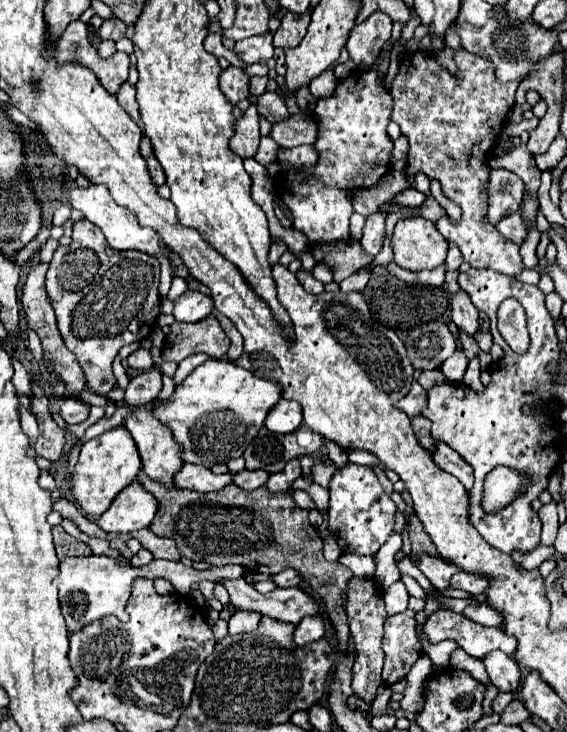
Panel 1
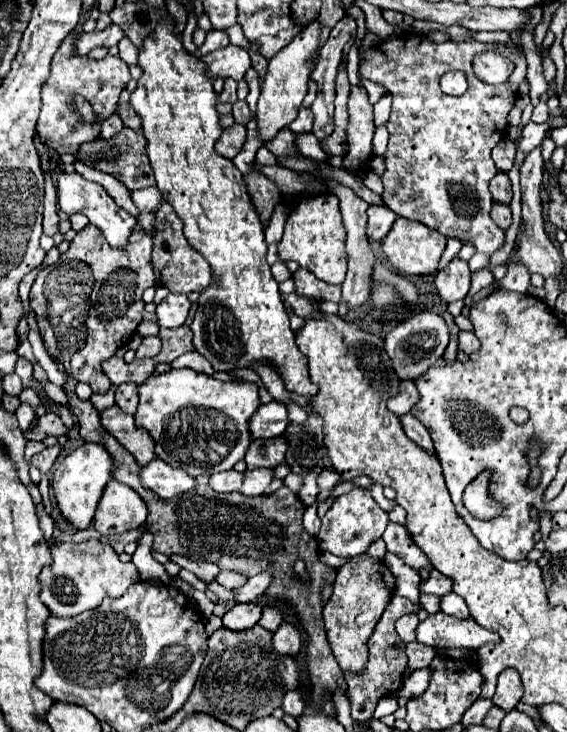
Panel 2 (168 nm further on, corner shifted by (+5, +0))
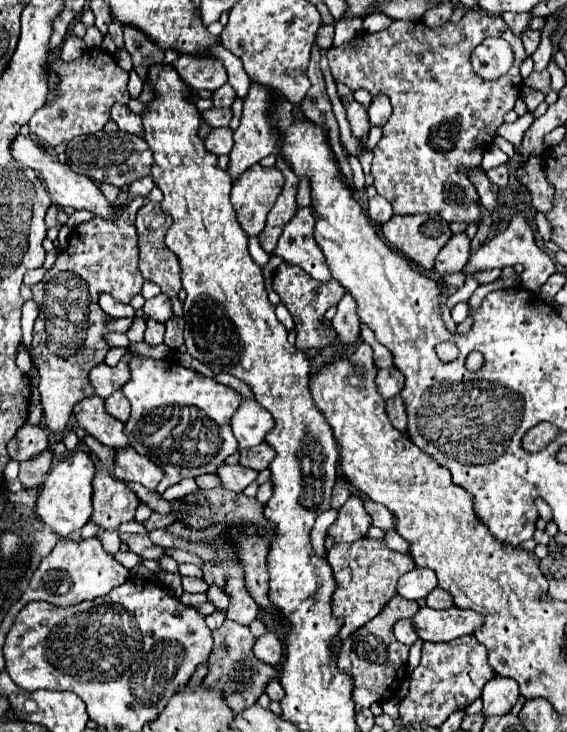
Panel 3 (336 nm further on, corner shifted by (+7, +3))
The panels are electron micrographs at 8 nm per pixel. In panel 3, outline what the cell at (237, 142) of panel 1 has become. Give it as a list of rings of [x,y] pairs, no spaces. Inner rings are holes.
[[[229,127],[213,129],[205,139],[205,149],[213,155],[229,155],[233,147],[233,131]]]

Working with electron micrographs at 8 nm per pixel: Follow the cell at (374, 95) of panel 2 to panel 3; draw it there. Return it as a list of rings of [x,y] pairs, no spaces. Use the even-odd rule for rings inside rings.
[[[373,97],[373,103],[371,107],[367,109],[369,111],[369,123],[371,127],[383,127],[389,119],[389,113],[391,113],[391,105],[389,105],[389,99],[387,97]]]

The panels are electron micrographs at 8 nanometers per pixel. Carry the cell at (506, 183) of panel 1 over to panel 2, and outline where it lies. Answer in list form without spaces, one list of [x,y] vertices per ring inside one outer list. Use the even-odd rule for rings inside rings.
[[[505,172],[495,174],[489,182],[489,188],[491,188],[491,194],[493,194],[493,202],[499,202],[499,204],[511,202],[511,180]]]

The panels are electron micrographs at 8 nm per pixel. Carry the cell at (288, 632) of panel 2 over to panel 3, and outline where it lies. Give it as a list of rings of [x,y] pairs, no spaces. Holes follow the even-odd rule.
[[[265,633],[255,641],[253,653],[259,661],[275,667],[283,657],[283,645],[281,645],[281,641],[277,639],[275,633]]]

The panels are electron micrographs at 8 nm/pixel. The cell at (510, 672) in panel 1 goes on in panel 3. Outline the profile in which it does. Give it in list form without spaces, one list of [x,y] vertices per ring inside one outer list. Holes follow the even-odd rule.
[[[493,677],[483,689],[483,713],[485,715],[505,715],[517,703],[517,681],[507,677]]]

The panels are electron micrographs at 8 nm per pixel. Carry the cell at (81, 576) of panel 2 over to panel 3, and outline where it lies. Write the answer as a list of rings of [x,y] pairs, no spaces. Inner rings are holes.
[[[97,537],[83,539],[79,543],[61,539],[53,547],[53,551],[33,571],[29,587],[21,597],[21,605],[29,601],[45,601],[51,605],[61,605],[61,607],[77,605],[85,599],[97,599],[107,595],[113,587],[121,585],[125,579],[129,579],[129,571],[123,565],[119,565],[113,559],[113,555],[109,555],[103,549]]]

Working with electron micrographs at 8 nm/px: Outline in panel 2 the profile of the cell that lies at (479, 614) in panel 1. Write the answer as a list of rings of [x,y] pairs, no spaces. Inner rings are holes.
[[[455,592],[445,594],[445,596],[441,598],[441,610],[443,610],[445,614],[457,616],[457,618],[471,618],[471,614],[469,614],[469,608],[467,608],[465,600],[463,600],[461,596],[457,596]]]

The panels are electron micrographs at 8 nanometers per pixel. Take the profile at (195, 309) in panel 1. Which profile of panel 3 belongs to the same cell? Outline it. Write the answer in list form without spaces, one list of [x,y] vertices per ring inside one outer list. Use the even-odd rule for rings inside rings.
[[[157,295],[153,299],[147,299],[143,305],[143,313],[145,313],[145,317],[151,317],[155,321],[165,323],[169,317],[173,317],[171,301],[165,295]]]

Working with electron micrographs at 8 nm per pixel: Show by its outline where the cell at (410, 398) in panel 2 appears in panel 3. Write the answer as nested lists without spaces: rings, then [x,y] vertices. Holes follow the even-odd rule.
[[[379,369],[377,371],[377,391],[381,393],[383,399],[389,399],[389,397],[395,397],[399,395],[401,391],[401,385],[403,385],[403,375],[399,373],[399,369]]]

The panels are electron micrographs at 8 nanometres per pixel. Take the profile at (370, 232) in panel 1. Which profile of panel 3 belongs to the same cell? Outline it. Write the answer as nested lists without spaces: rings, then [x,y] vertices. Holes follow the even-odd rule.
[[[375,195],[373,199],[369,199],[369,219],[375,221],[377,225],[383,225],[385,221],[389,221],[393,215],[393,209],[391,209],[391,203],[381,197],[381,195]]]

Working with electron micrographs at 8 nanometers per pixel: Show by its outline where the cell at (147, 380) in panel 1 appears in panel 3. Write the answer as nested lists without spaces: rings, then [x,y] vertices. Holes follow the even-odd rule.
[[[115,391],[113,395],[109,395],[105,399],[105,411],[111,417],[115,417],[115,419],[125,423],[129,419],[129,401],[125,401],[125,395],[121,391]]]

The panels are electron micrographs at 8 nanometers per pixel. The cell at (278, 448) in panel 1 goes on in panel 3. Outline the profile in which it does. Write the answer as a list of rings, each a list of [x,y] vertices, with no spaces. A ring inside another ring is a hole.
[[[261,443],[249,449],[241,449],[241,465],[243,467],[251,467],[255,471],[263,471],[269,467],[269,463],[273,461],[273,449],[269,449],[269,445]]]

